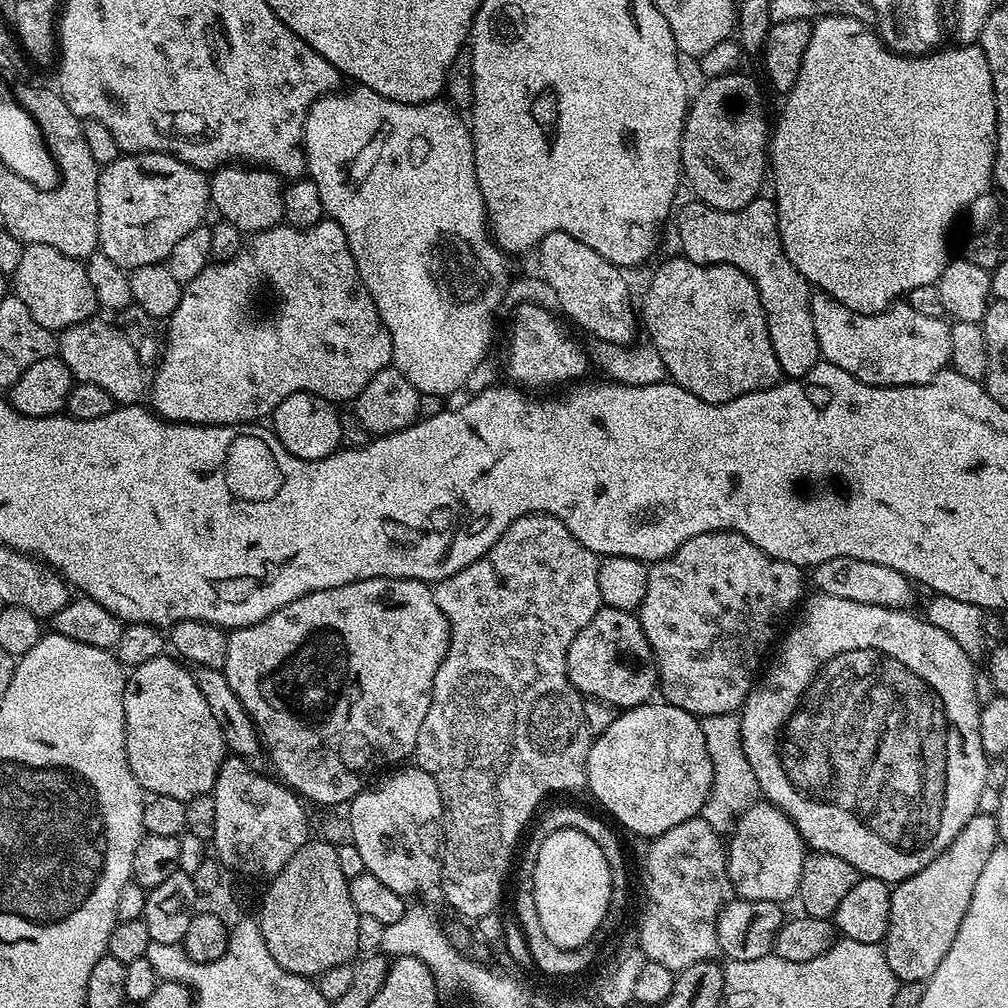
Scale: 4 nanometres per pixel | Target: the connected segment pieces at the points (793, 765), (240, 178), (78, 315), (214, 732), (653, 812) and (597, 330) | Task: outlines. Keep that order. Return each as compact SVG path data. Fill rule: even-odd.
M813 595L807 597L808 605L806 600L800 621L789 630L788 637L780 648L780 657L777 658L776 665L757 679L744 700L744 706L738 713L742 746L750 762L750 770L754 770L754 778L760 787L759 795L767 803L781 808L794 822L805 845L811 851L820 852L820 738L815 735L808 736L803 744L796 732L802 731L803 728L812 732L824 724L822 739L826 742L828 752L828 772L824 772L824 852L850 862L850 866L860 871L861 877L873 876L889 886L895 886L901 880L918 874L918 870L930 866L930 862L934 862L934 858L938 858L938 854L942 854L942 850L946 850L946 846L950 846L950 842L958 838L962 826L966 826L966 822L970 822L970 818L981 811L980 799L984 796L984 787L987 789L990 784L990 758L982 750L982 734L978 734L982 704L979 699L976 701L976 672L972 669L974 660L964 653L962 646L958 646L954 638L950 638L950 634L938 630L938 626L931 624L923 615L911 616L910 611L903 608L883 608L843 598ZM787 720L792 733L780 737L780 731Z
M240 162L223 165L211 173L208 194L210 204L221 213L223 219L230 221L241 234L255 234L265 232L267 228L277 227L284 220L283 194L285 187L282 185L281 177L277 176L267 166L245 166Z
M29 244L25 247L18 270L12 273L14 294L30 310L39 326L53 332L61 332L70 325L91 319L98 310L95 296L85 265L77 258L62 255L60 251L45 244Z
M165 654L142 662L131 669L130 675L122 688L122 727L126 730L129 773L137 785L152 796L169 795L185 802L192 802L195 796L207 797L216 784L220 763L226 758L226 745L193 673L179 659Z
M667 702L656 703L640 704L637 708L621 711L610 726L610 730L606 730L602 735L593 739L592 748L588 751L587 791L592 791L593 798L609 812L607 815L617 825L620 823L622 827L629 828L630 831L637 832L640 836L648 836L647 838L661 836L666 830L670 830L670 826L678 826L678 822L686 822L687 820L699 817L704 811L704 803L710 794L710 786L712 785L712 763L710 762L710 754L706 750L706 738L700 729L700 720L695 716L691 716L686 710L675 708L673 704Z
M565 232L546 234L539 242L539 252L539 275L550 282L551 289L557 294L559 311L573 325L576 323L582 331L589 332L589 337L600 342L631 345L637 339L638 316L632 313L632 296L624 277L627 275L621 269L602 258L602 254L590 250L586 242L578 242L578 238Z

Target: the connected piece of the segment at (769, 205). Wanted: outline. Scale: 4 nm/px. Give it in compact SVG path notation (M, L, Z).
M764 194L757 196L755 200L742 206L742 210L718 210L695 198L689 199L689 204L682 205L681 203L675 213L676 236L680 239L681 250L684 251L681 252L683 259L695 264L729 264L742 270L742 274L746 274L746 278L754 282L758 290L758 298L766 313L766 326L770 330L770 346L774 346L774 358L778 358L781 373L788 378L799 378L810 370L814 370L814 366L822 360L818 334L814 334L814 318L812 317L814 292L808 279L798 274L790 258L786 258L778 230L776 201L769 197L767 200L766 196Z

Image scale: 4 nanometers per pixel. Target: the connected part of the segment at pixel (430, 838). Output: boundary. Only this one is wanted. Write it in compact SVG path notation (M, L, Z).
M409 766L392 770L385 780L377 779L371 786L365 787L347 805L346 815L352 831L351 843L358 848L365 863L365 873L385 886L390 886L397 894L405 898L416 896L419 892L428 892L441 883L444 875L444 803L438 790L438 782L430 778L421 768Z

